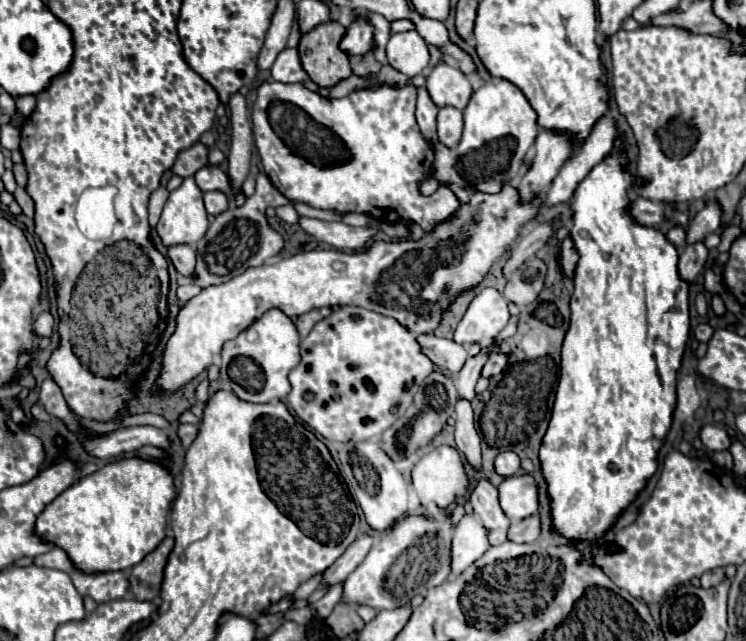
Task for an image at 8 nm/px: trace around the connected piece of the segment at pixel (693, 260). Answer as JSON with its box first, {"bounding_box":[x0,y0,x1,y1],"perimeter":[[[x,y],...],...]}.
{"bounding_box":[677,242,709,282],"perimeter":[[[697,242],[697,244],[689,244],[685,246],[685,250],[679,256],[679,264],[677,264],[677,272],[685,282],[693,282],[697,278],[697,274],[701,274],[703,264],[707,260],[709,250]]]}

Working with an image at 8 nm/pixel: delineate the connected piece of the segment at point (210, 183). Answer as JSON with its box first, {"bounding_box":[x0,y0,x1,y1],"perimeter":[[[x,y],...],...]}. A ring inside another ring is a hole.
{"bounding_box":[193,164,229,192],"perimeter":[[[209,164],[209,166],[201,168],[193,178],[195,178],[201,192],[211,192],[211,190],[225,192],[225,190],[229,190],[229,178],[219,166]]]}

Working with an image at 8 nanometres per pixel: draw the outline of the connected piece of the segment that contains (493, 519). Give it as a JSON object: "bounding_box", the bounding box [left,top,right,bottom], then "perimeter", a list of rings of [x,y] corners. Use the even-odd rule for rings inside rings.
{"bounding_box":[471,480,509,544],"perimeter":[[[477,480],[473,492],[471,492],[471,506],[475,514],[481,518],[481,522],[491,530],[489,544],[501,544],[507,540],[507,528],[509,518],[501,514],[501,506],[497,502],[497,488],[489,480]]]}

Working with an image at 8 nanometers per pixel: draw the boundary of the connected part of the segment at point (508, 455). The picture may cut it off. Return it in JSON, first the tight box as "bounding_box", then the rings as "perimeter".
{"bounding_box":[495,450,519,476],"perimeter":[[[511,450],[499,452],[495,458],[495,472],[501,476],[513,476],[519,470],[519,456]]]}

